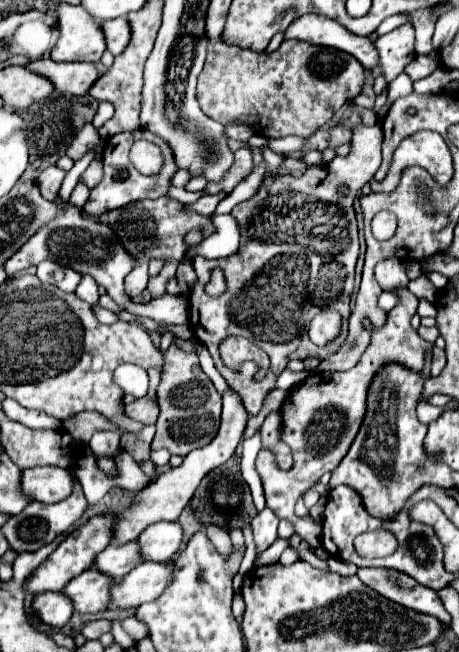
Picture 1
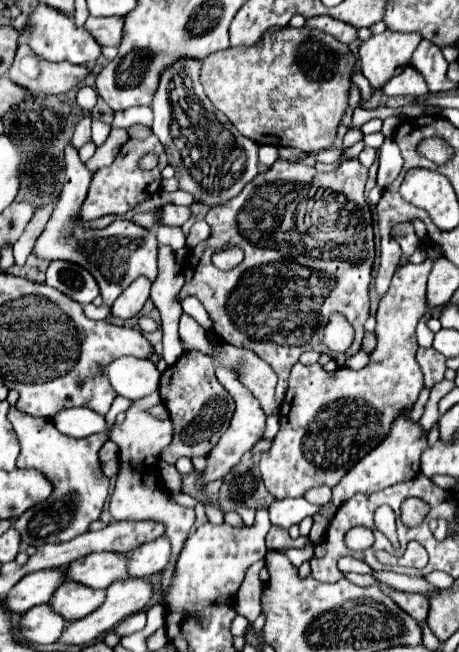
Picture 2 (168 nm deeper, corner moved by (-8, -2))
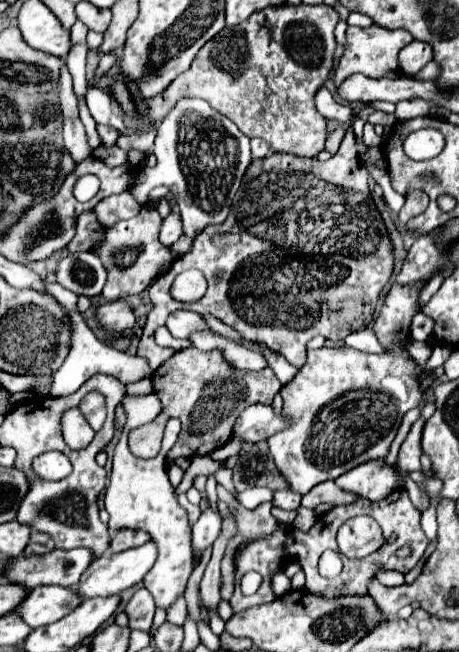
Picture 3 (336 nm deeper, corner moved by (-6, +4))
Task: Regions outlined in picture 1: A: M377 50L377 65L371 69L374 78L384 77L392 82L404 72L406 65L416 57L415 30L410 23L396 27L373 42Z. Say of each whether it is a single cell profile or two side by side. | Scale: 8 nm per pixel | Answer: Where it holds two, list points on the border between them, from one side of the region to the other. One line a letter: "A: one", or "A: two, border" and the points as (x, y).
A: one

